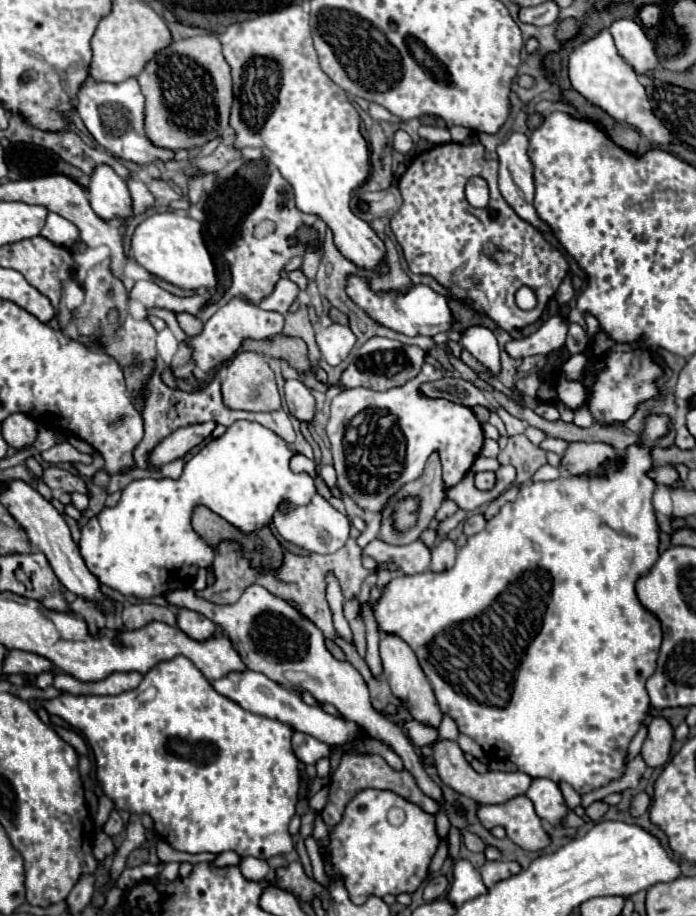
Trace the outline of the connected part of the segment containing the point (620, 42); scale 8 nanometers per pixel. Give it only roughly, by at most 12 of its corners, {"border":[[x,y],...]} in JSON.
{"border":[[635,20],[609,26],[619,54],[635,72],[657,68],[647,28]]}

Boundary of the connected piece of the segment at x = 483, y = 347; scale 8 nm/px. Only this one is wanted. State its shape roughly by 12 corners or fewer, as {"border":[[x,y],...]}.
{"border":[[469,326],[459,344],[489,374],[499,374],[499,346],[485,326]]}

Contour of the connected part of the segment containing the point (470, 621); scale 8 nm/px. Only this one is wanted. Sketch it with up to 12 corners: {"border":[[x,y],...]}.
{"border":[[651,450],[523,484],[379,630],[489,758],[623,776]]}

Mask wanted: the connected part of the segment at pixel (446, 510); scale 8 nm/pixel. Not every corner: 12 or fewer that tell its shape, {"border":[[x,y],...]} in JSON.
{"border":[[445,500],[435,514],[435,520],[449,518],[457,512],[455,502]]}

